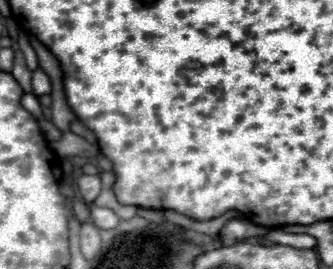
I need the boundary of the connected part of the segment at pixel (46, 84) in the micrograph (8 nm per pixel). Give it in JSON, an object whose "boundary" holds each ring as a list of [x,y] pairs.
{"boundary":[[[36,68],[34,74],[32,74],[32,88],[34,88],[34,94],[36,96],[42,96],[42,94],[50,94],[52,86],[50,86],[50,78],[46,76],[46,72],[42,68]]]}

